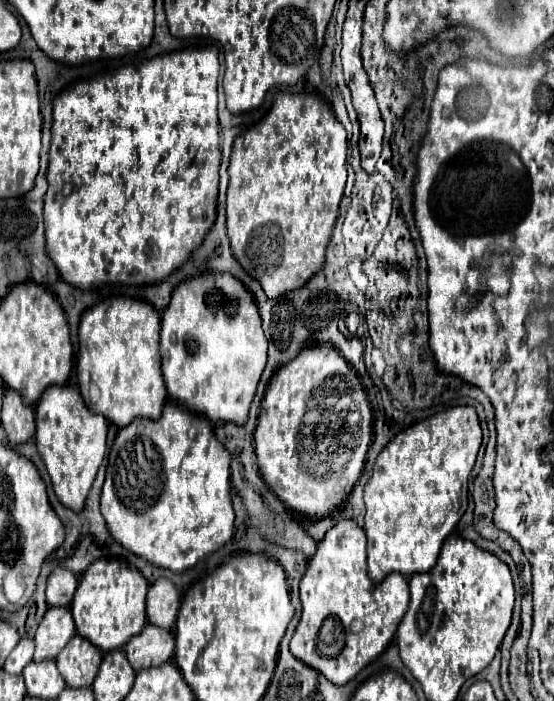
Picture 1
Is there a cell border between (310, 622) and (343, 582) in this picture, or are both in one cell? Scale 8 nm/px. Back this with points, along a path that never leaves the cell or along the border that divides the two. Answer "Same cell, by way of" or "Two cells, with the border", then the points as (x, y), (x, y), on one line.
Same cell, by way of (320, 593)

